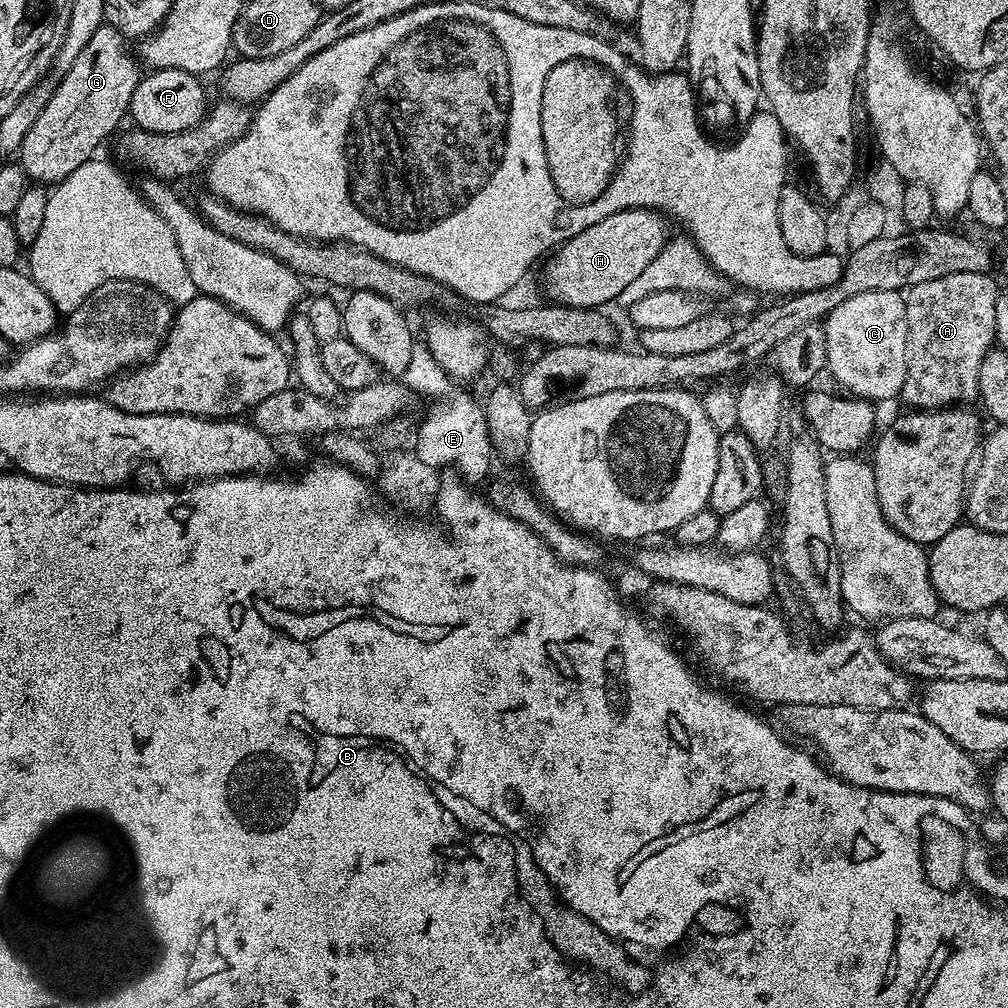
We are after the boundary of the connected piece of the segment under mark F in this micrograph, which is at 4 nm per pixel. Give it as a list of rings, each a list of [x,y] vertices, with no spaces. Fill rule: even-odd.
[[[158,68],[141,75],[134,90],[134,98],[130,98],[128,107],[130,120],[133,120],[131,123],[147,132],[162,134],[174,134],[195,128],[206,115],[204,88],[200,85],[200,80],[199,75],[181,68]]]

